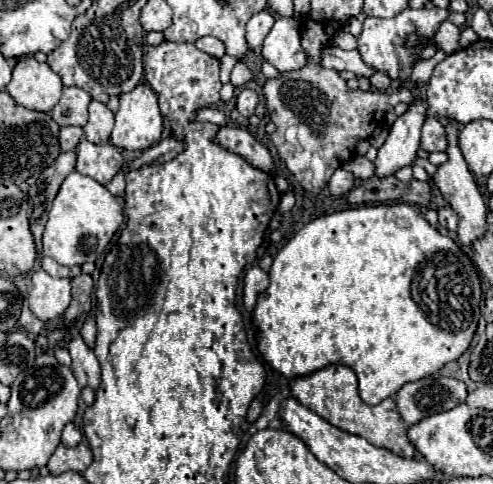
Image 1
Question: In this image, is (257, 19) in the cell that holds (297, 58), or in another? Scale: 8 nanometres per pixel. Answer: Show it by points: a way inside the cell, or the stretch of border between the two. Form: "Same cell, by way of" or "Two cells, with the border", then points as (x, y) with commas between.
Two cells, with the border (261, 49), (263, 47), (267, 34), (269, 34), (271, 28), (274, 26), (276, 17)

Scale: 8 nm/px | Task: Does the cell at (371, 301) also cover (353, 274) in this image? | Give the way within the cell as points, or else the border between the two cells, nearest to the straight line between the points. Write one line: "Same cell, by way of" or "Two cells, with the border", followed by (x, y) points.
Same cell, by way of (368, 303), (360, 295), (358, 285)

